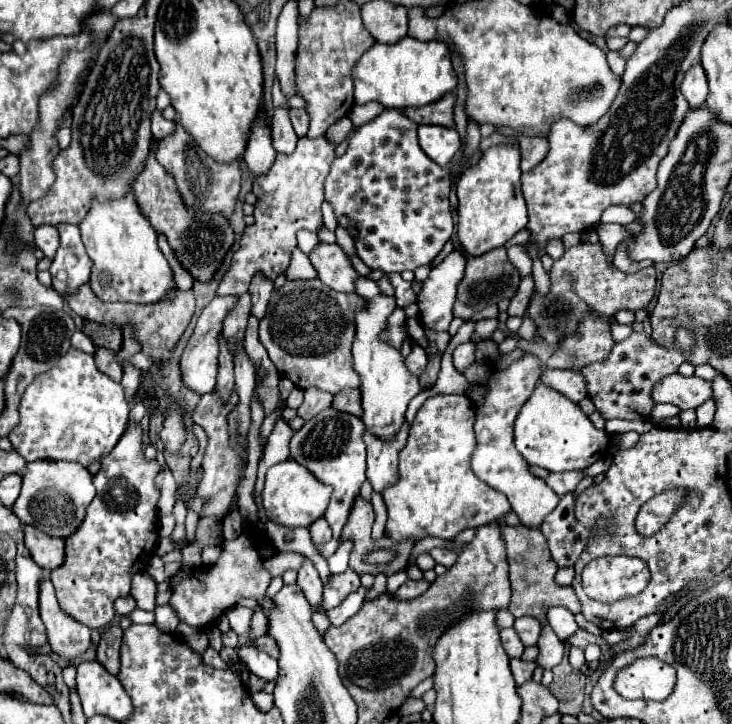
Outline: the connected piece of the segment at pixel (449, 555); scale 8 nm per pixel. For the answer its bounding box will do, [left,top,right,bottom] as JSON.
[429,548,457,568]

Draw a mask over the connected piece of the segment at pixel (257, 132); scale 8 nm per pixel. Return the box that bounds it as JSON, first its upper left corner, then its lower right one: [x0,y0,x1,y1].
[243,108,277,176]

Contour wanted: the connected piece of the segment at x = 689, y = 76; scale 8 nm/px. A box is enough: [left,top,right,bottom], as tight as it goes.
[681,64,709,108]

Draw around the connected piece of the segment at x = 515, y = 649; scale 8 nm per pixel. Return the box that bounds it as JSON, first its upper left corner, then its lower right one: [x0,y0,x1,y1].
[501,628,523,658]

